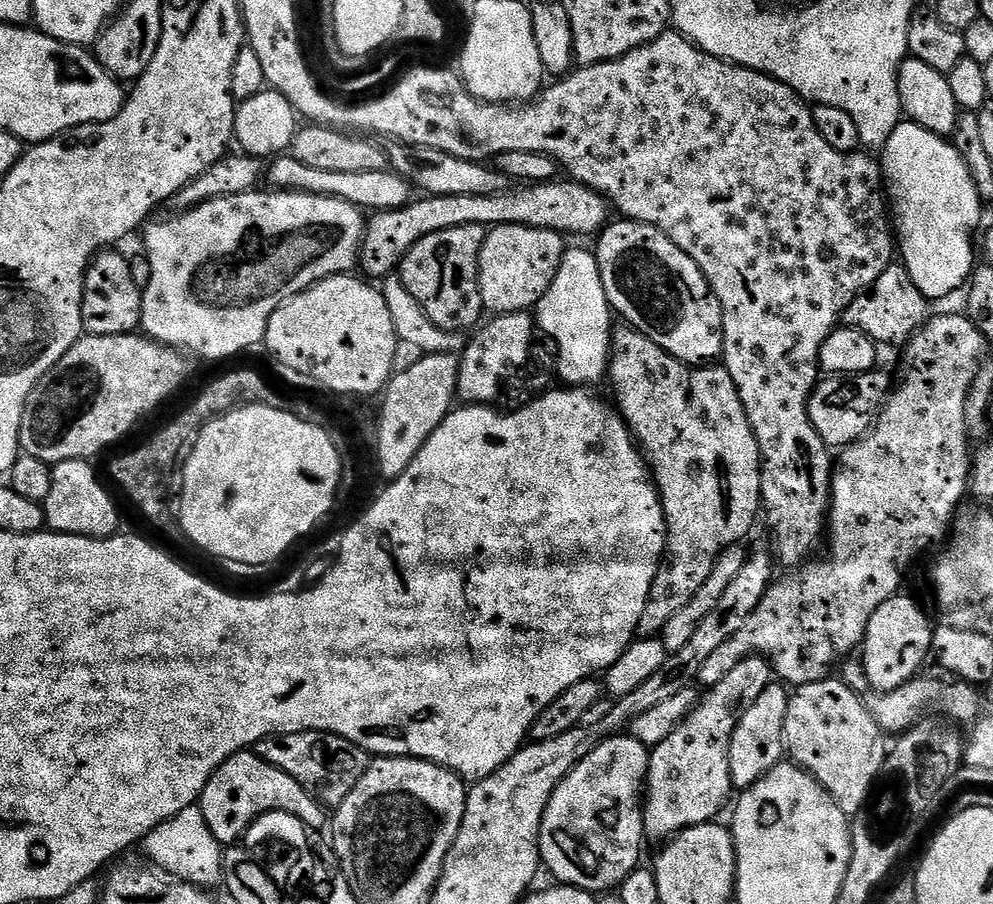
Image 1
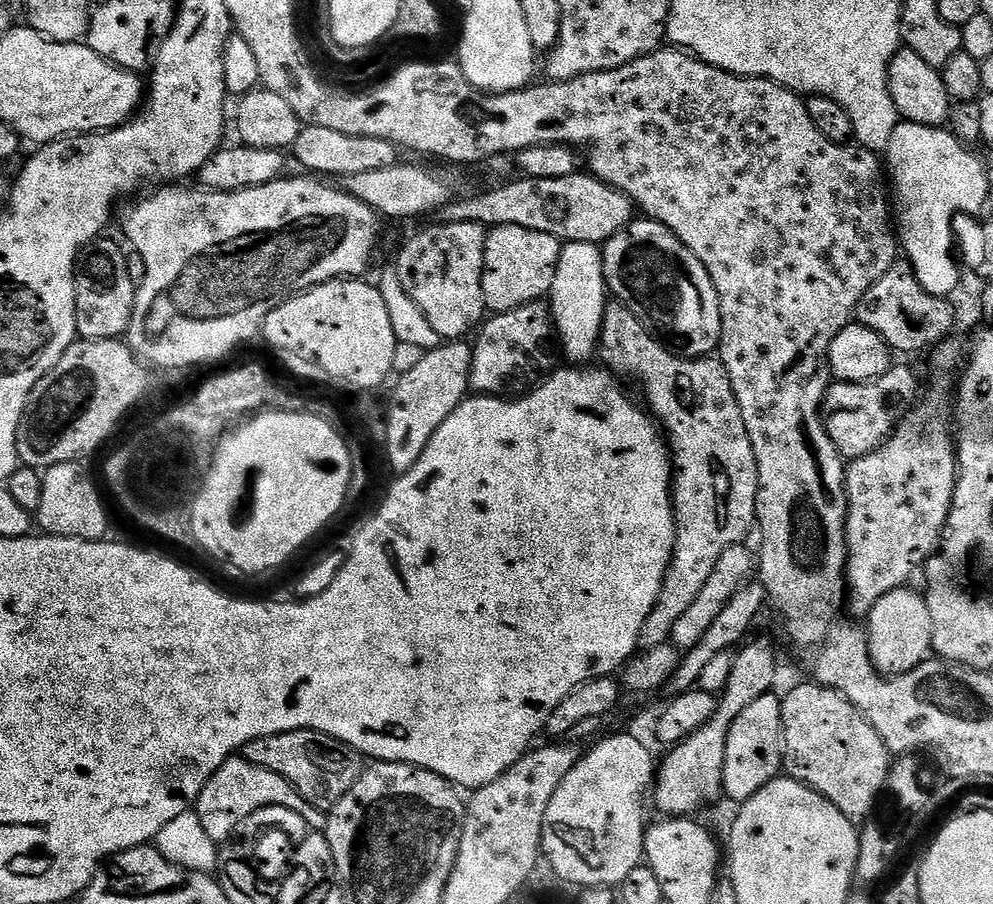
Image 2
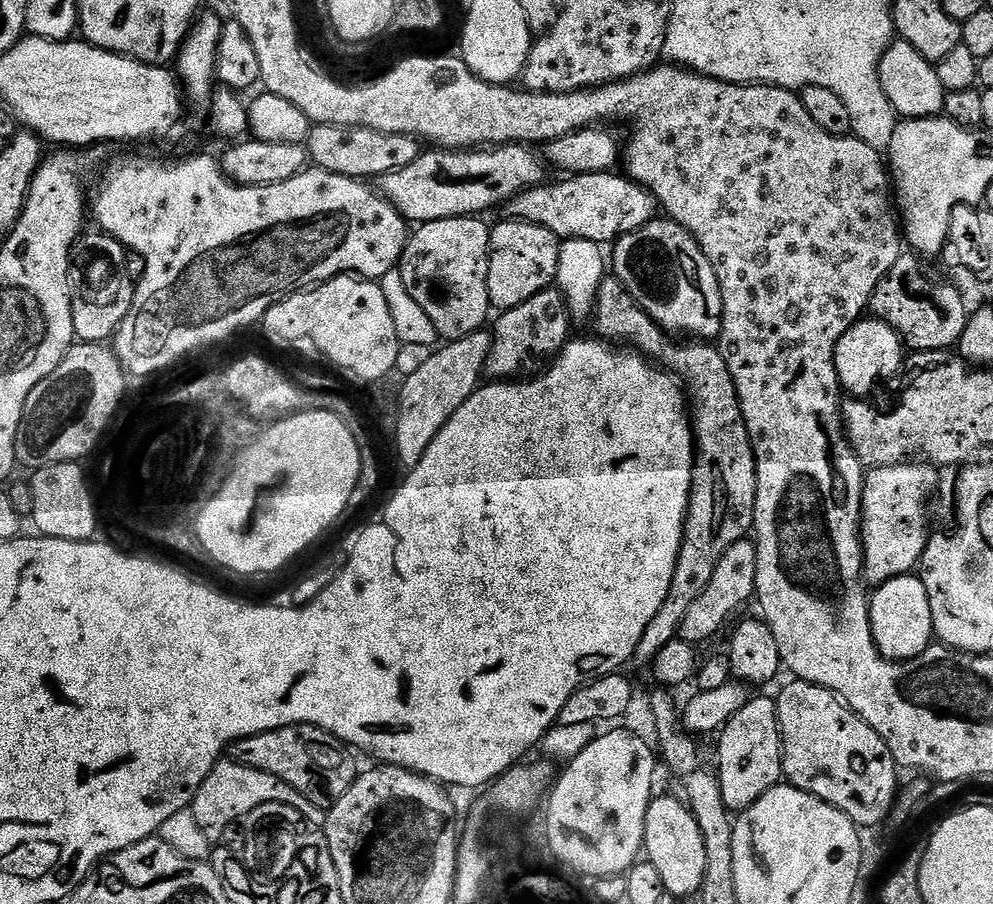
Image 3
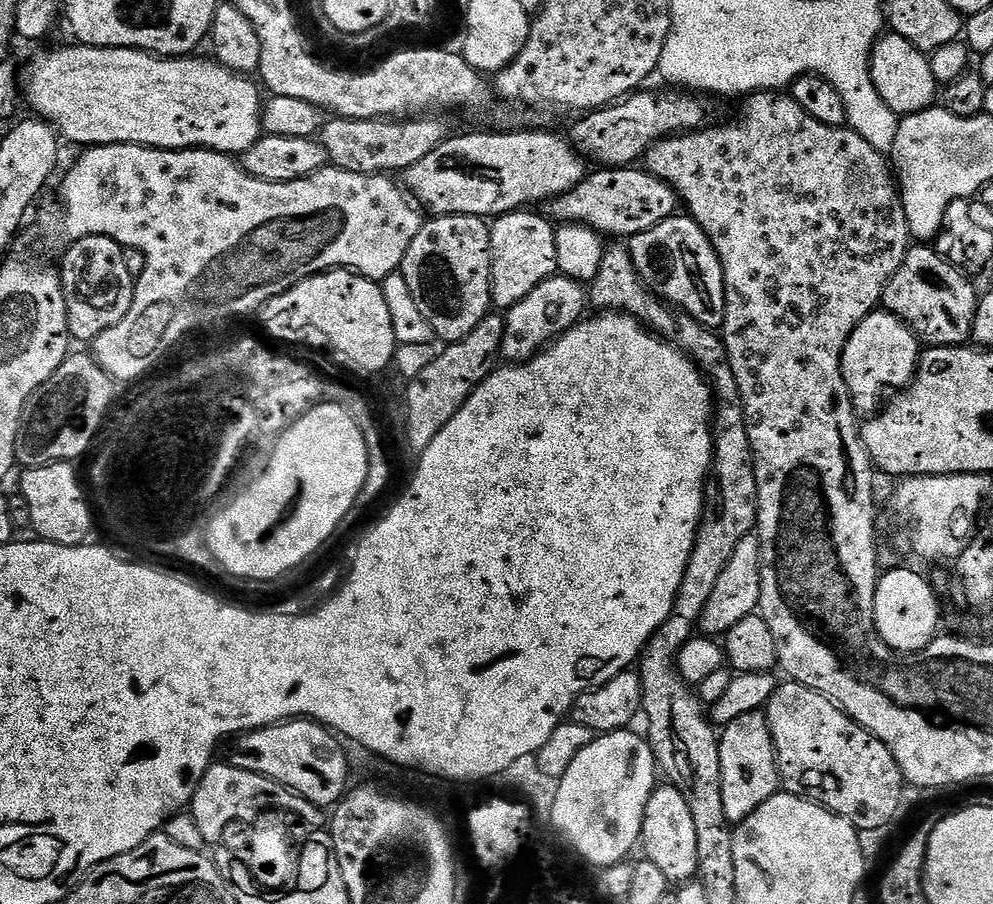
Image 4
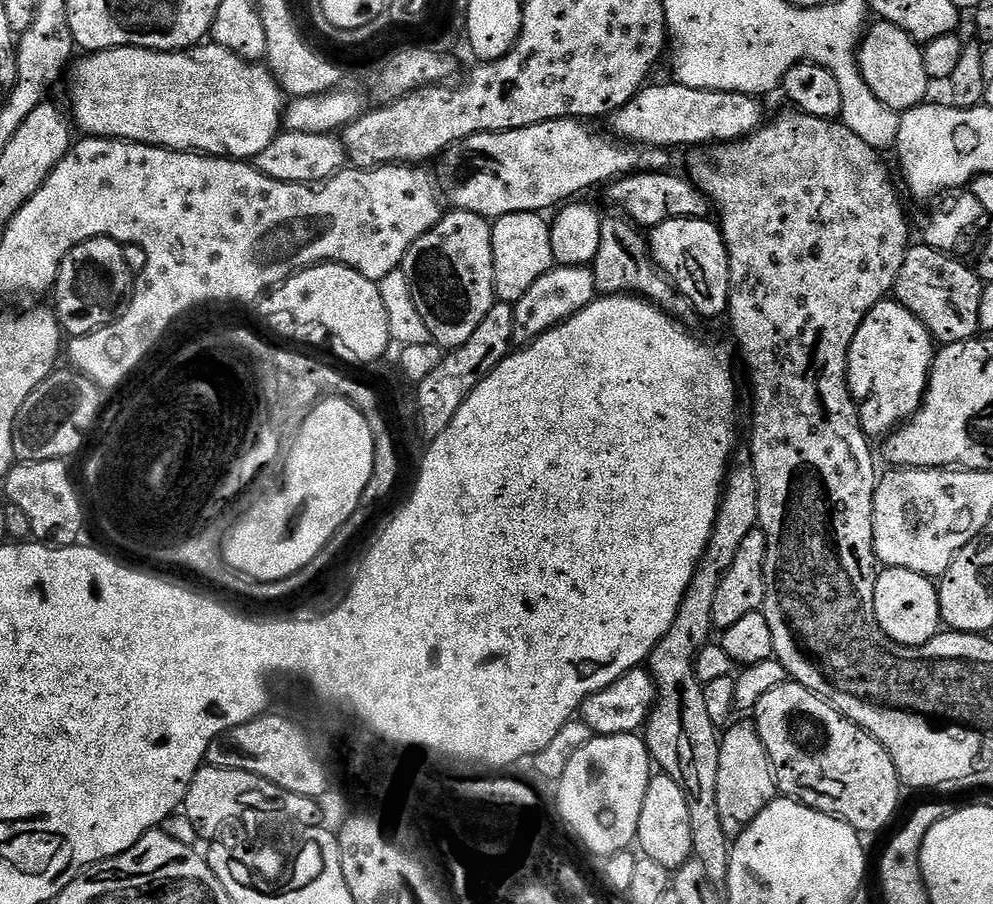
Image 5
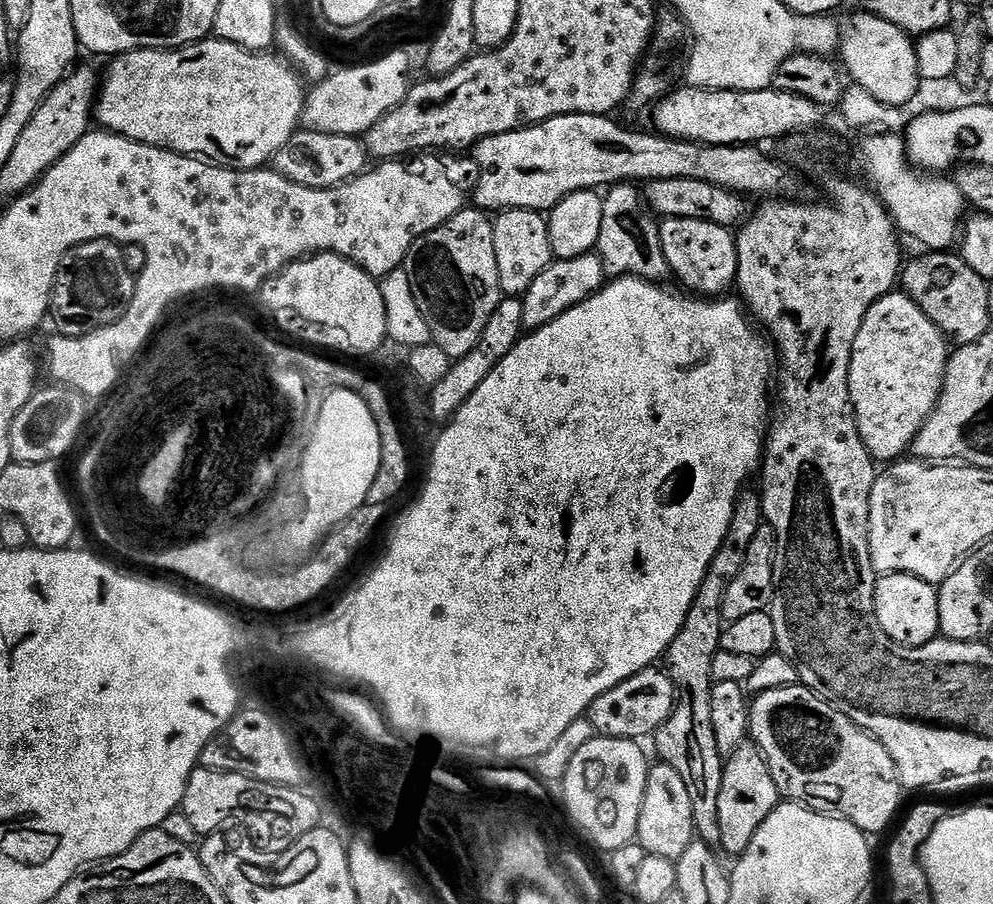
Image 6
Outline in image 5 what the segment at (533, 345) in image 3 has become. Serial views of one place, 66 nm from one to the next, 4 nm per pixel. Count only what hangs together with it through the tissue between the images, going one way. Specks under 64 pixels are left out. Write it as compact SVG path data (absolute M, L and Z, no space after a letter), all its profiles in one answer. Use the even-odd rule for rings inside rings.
M554 266L514 305L514 334L513 345L531 344L542 334L556 328L565 320L578 314L585 306L597 299L596 283L591 267L588 266Z

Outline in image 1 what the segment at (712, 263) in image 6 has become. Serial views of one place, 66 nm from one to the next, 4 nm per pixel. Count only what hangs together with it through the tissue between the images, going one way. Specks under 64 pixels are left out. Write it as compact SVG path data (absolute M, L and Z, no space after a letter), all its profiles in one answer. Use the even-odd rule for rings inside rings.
M617 219L609 223L599 233L594 245L598 270L602 274L602 286L606 290L608 304L613 313L620 316L629 328L636 328L650 342L662 346L666 354L678 358L687 364L708 366L719 361L724 355L724 319L722 318L722 306L718 298L710 290L702 270L698 270L698 262L690 258L662 230L658 230L649 224L643 224L637 220Z

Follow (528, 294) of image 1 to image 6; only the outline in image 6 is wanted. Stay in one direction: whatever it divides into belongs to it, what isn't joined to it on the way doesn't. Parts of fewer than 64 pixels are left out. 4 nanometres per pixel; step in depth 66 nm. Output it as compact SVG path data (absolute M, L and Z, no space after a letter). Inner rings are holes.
M510 208L495 217L492 229L501 293L508 298L523 297L524 292L530 290L534 278L538 278L538 274L542 274L542 270L549 268L554 262L545 213L525 208Z

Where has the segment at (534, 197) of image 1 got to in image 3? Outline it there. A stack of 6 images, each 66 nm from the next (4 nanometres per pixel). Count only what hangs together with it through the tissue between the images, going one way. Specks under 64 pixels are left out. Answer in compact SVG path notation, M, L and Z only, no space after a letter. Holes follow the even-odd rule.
M619 171L556 179L560 180L553 184L535 184L519 192L508 201L507 215L513 220L525 220L534 226L542 226L559 236L561 241L585 240L601 246L611 245L620 237L657 219L658 205L650 190L629 180L627 175Z

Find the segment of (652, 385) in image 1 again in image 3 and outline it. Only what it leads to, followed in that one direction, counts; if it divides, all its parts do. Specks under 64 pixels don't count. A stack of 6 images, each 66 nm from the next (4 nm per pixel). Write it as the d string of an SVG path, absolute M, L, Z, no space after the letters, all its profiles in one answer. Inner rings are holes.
M611 274L605 275L596 291L595 320L595 335L599 339L627 346L686 382L686 395L690 401L690 419L696 442L692 493L688 503L688 516L684 520L684 541L680 547L678 562L674 566L674 582L670 582L670 594L666 594L666 602L662 602L662 610L654 614L650 626L646 626L646 634L642 634L642 642L638 642L636 656L644 659L644 662L650 662L655 656L662 654L662 650L670 646L672 640L679 637L682 620L686 618L698 594L706 590L710 578L714 575L714 566L722 562L722 554L726 554L726 550L730 550L734 542L745 539L753 531L754 510L756 509L756 453L752 450L746 422L742 418L734 378L730 378L730 370L715 343L695 338L677 338L673 333L665 331L659 324L654 323L650 314L642 310L642 306L638 306L638 302L634 302L626 286L622 286L622 282L616 280L616 277Z

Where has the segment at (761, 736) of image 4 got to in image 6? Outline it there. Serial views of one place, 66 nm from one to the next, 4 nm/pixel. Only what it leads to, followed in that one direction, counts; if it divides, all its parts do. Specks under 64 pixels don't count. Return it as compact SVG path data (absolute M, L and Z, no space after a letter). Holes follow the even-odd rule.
M741 744L738 750L734 750L731 756L723 761L723 766L722 790L718 793L719 847L725 848L732 858L739 858L746 846L750 846L750 838L758 834L758 826L762 826L762 822L770 818L782 797L778 786L774 786L774 778L770 774L766 758L755 744Z

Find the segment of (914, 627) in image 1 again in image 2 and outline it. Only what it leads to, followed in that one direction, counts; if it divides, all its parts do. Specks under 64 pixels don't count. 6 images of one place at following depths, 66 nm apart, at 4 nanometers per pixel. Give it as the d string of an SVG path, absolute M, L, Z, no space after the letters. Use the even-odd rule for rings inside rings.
M912 586L890 590L872 606L866 617L868 649L877 672L883 676L901 676L929 659L932 646L932 615L923 595Z

